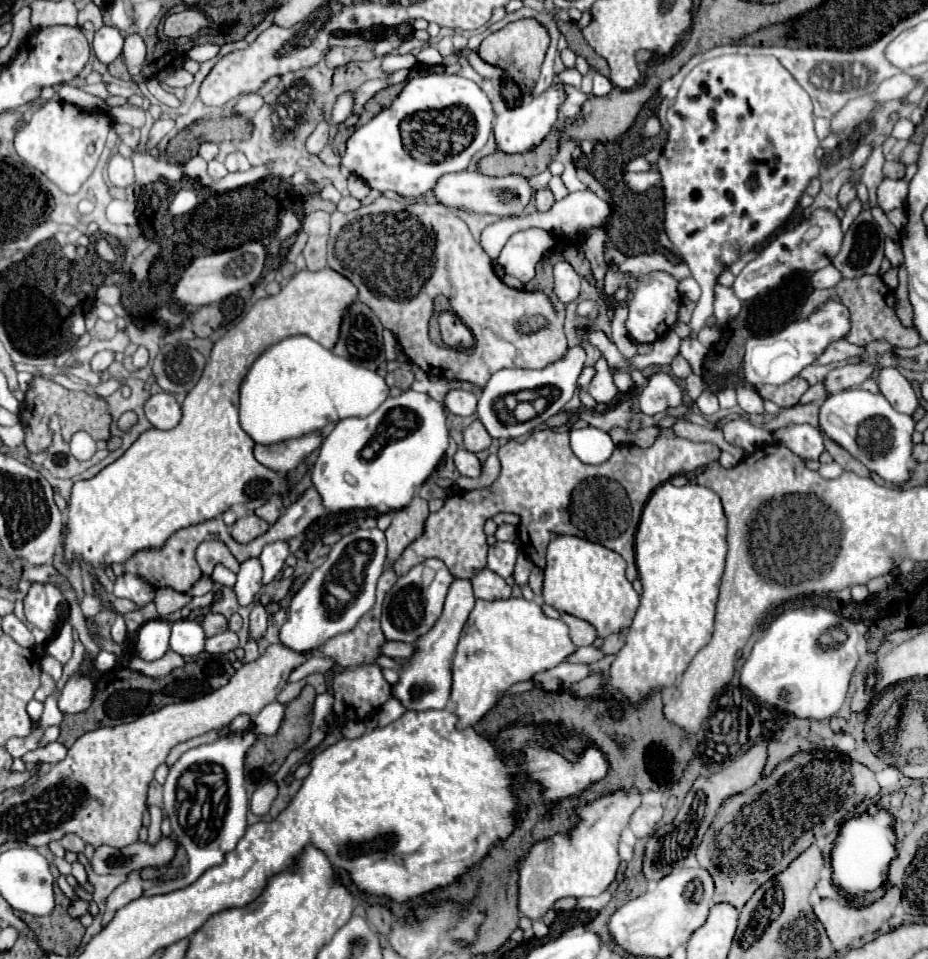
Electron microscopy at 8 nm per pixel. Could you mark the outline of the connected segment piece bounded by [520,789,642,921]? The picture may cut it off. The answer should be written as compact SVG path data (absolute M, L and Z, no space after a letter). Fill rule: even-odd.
M632 789L628 795L616 791L604 795L578 809L580 823L570 833L558 833L546 841L536 843L520 867L520 907L522 915L530 921L540 919L558 899L600 895L614 881L620 855L620 833L628 827L630 815L640 805L642 795Z

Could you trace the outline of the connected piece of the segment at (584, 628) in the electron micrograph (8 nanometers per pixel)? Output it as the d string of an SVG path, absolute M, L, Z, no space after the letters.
M564 613L562 619L564 619L566 625L570 627L570 639L574 641L576 647L592 645L594 639L598 637L598 635L596 635L596 629L594 629L588 621L578 619L578 617L574 617L574 615L568 615L568 613Z

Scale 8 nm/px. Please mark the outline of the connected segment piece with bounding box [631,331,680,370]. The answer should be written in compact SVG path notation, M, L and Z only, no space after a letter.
M668 331L662 339L652 343L652 353L636 355L631 359L631 363L638 370L642 370L650 365L666 367L678 355L678 349L680 349L680 337L674 331Z

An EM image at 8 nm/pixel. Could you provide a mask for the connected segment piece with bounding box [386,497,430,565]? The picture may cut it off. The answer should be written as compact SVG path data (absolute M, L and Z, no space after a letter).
M414 497L408 507L392 513L392 523L386 529L386 541L388 541L386 565L392 565L394 559L398 559L398 555L402 555L402 551L414 539L418 539L418 535L422 535L422 527L428 515L430 515L428 501L422 497Z

